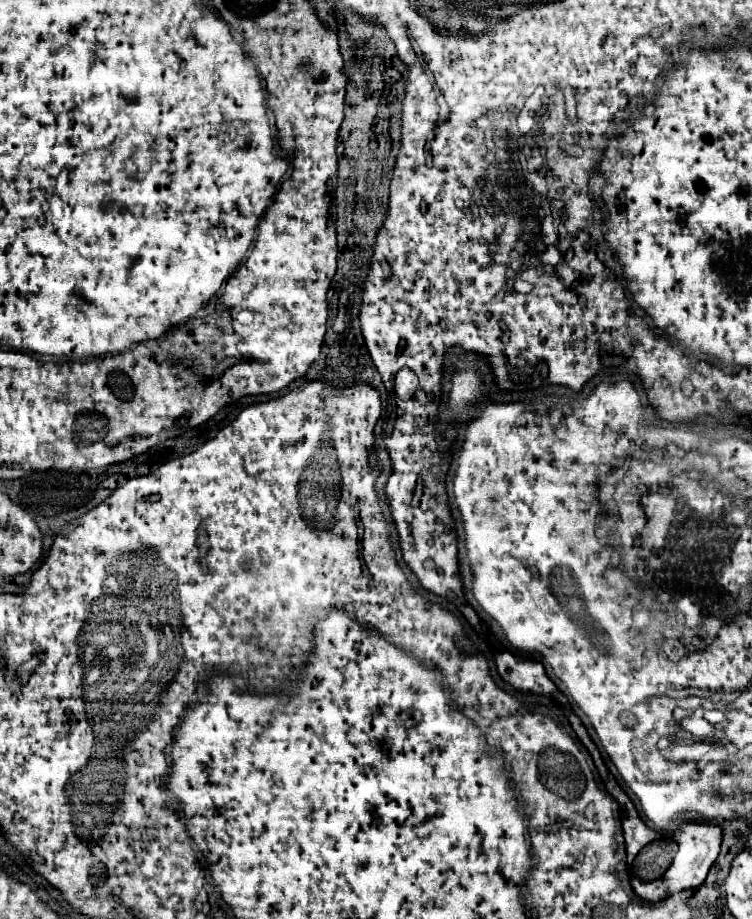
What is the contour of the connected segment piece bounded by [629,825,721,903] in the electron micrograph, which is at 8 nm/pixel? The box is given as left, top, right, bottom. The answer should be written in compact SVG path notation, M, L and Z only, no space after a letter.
M683 825L675 833L675 843L679 847L677 855L675 855L669 871L665 871L665 875L661 879L651 881L651 883L643 883L637 877L629 879L635 895L639 895L641 899L645 899L649 903L657 903L657 901L663 901L663 899L667 899L667 895L673 895L677 891L697 889L705 881L709 867L715 863L715 859L719 855L721 827L717 827L717 825Z

